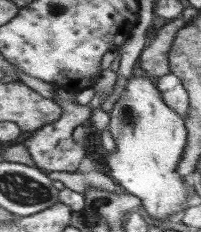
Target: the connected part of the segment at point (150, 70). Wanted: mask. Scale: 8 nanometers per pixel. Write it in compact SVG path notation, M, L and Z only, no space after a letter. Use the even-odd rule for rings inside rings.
M177 16L163 24L153 40L146 48L143 48L136 63L136 71L145 74L147 77L157 79L160 75L168 72L167 52L174 40L178 29L181 29L185 23L181 16Z

